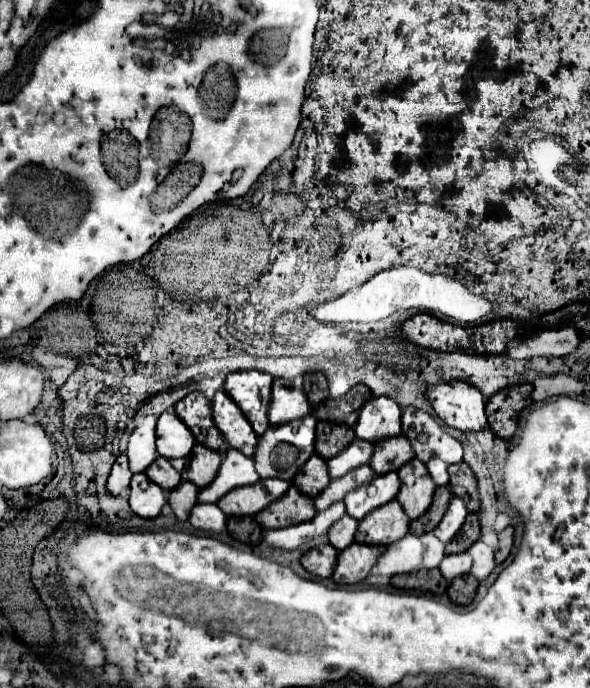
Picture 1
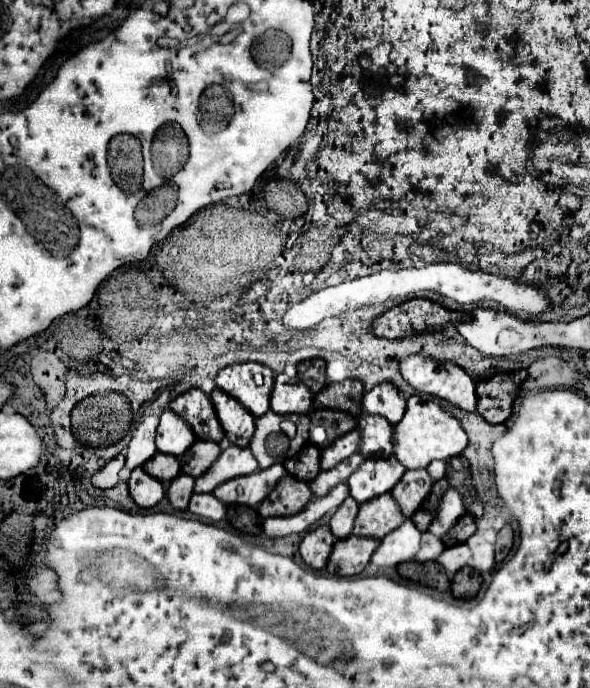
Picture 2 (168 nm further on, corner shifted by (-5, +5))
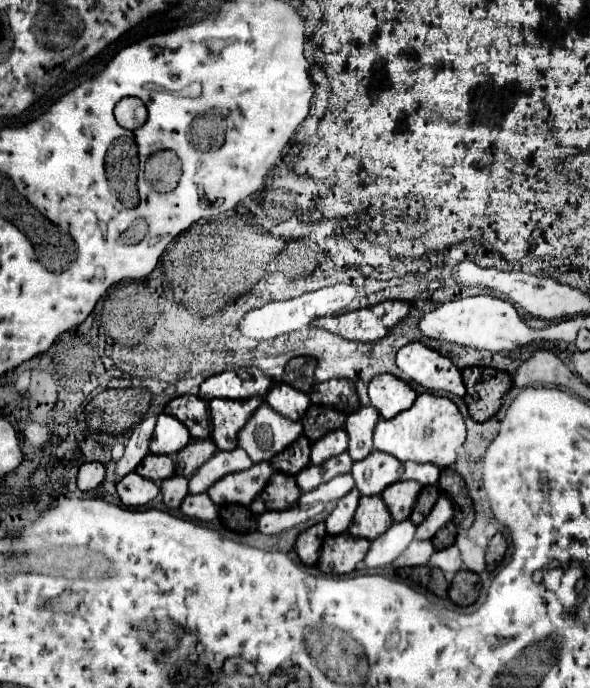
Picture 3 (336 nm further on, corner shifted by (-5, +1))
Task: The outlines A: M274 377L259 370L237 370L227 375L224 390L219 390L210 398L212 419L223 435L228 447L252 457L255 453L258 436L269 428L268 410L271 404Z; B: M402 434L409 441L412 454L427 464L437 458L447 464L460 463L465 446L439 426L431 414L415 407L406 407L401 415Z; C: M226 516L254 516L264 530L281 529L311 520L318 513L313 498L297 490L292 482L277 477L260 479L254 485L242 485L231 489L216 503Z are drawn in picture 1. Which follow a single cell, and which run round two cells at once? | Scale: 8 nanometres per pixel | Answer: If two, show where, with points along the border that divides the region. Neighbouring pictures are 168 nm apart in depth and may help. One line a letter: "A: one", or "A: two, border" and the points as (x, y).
A: two, border (224, 390), (242, 413), (258, 435)
B: one
C: two, border (291, 485), (278, 498), (264, 506), (254, 516)

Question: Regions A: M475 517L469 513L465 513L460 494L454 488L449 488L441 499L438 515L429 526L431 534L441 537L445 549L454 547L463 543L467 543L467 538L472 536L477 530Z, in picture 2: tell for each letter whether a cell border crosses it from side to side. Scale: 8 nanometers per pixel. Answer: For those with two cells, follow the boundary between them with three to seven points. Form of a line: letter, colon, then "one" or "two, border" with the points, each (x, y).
A: two, border (464, 513), (452, 525), (441, 537)

